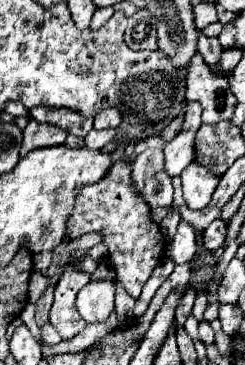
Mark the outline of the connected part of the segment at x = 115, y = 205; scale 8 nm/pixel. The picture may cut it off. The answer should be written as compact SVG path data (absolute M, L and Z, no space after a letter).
M116 162L110 172L98 182L82 188L78 196L78 204L70 216L68 236L78 238L86 232L102 232L104 244L110 248L108 260L116 270L116 280L126 288L132 298L138 298L142 286L152 276L154 268L160 264L166 252L166 240L160 232L160 226L150 218L150 206L144 204L142 196L138 196L130 188L130 162Z

